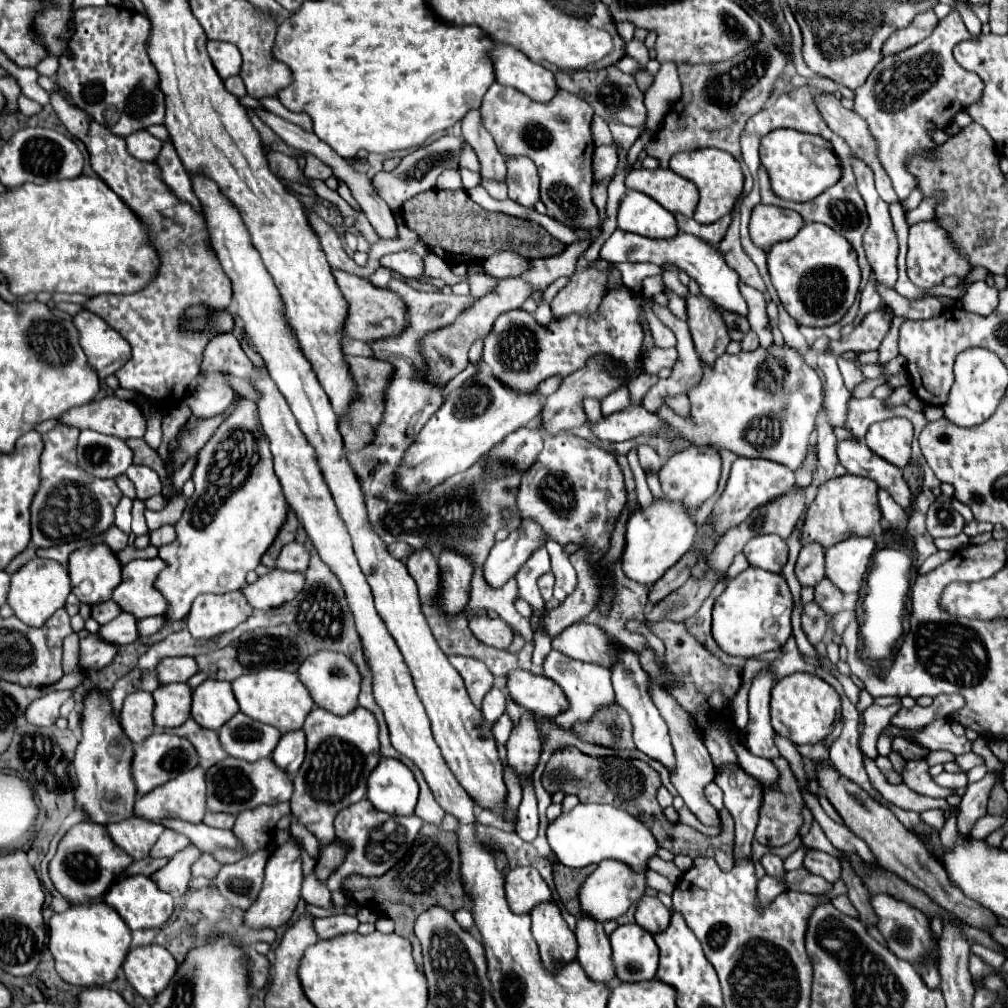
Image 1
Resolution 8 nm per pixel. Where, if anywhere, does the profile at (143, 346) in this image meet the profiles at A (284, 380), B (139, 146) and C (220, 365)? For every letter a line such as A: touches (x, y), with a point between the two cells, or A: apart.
A: touches (226, 275)
B: touches (132, 156)
C: touches (203, 353)

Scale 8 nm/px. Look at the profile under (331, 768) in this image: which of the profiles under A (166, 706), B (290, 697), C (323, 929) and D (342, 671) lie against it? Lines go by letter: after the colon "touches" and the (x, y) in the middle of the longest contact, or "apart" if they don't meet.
A: apart
B: touches (306, 717)
C: apart
D: touches (334, 713)

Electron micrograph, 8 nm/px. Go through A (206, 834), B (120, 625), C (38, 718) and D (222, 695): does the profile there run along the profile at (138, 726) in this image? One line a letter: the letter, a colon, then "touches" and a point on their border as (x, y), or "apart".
A: apart
B: apart
C: apart
D: apart

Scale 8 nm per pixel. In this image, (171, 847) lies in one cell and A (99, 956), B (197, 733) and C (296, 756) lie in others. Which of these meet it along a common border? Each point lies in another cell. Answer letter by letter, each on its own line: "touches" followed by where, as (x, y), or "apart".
A: apart
B: apart
C: apart

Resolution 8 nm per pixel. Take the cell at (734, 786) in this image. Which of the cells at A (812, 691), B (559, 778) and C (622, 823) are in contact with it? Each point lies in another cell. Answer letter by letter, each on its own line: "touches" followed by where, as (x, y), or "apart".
A: apart
B: touches (733, 831)
C: apart

